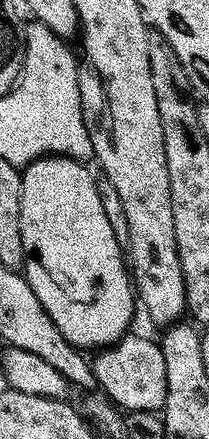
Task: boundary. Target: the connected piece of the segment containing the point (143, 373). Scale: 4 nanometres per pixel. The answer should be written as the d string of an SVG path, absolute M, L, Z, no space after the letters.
M125 335L107 350L104 358L92 357L91 365L99 378L99 388L113 405L124 411L163 410L166 399L166 359L159 344L148 337Z

